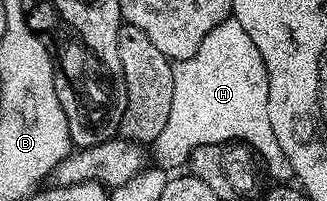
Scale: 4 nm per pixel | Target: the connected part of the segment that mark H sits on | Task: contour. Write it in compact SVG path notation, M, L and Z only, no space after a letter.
M230 18L215 26L191 58L176 61L173 81L175 94L171 94L171 115L159 138L151 145L152 159L154 156L163 167L177 170L180 164L188 161L196 147L244 142L256 152L264 171L277 179L274 181L294 179L291 162L287 162L287 154L283 154L275 130L271 130L271 118L267 118L269 79L259 46L251 42L247 30L243 30L237 20Z

